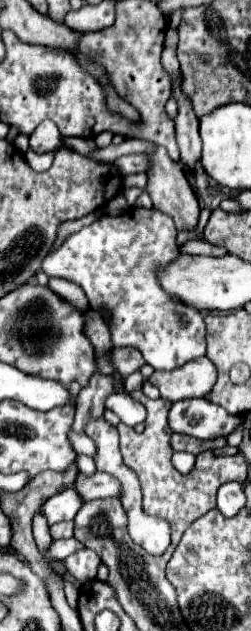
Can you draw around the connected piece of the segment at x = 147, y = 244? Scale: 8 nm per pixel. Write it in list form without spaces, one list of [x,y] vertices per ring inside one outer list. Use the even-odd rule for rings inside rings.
[[[131,208],[121,216],[103,216],[81,232],[71,234],[63,246],[43,260],[45,274],[49,278],[63,278],[83,288],[89,306],[105,312],[107,326],[111,328],[111,342],[115,348],[131,346],[137,348],[145,362],[155,370],[173,370],[189,360],[205,356],[205,322],[199,310],[193,310],[185,302],[169,296],[159,284],[159,272],[179,256],[177,228],[171,216],[159,210]]]

